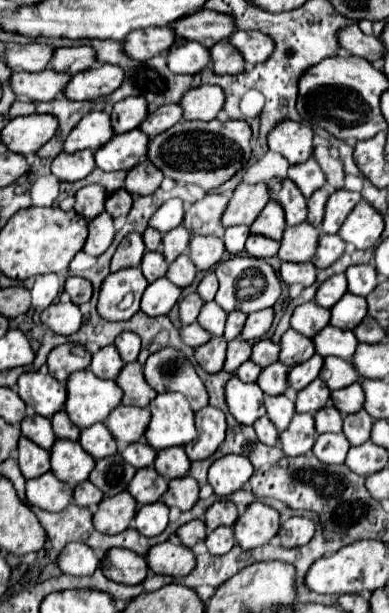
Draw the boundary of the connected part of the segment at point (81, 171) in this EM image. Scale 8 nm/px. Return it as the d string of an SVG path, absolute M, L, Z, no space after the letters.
M84 149L78 153L60 153L52 161L52 173L60 181L80 181L94 171L94 151Z

